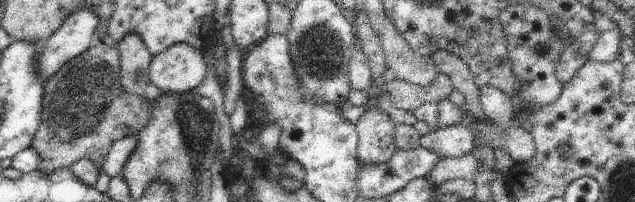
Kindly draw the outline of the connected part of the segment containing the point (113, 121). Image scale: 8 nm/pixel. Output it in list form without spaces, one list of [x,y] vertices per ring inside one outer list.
[[[98,42],[63,65],[44,83],[41,122],[31,143],[40,156],[36,170],[47,176],[57,169],[69,168],[78,160],[87,159],[93,161],[102,173],[103,163],[112,144],[132,134],[138,134],[151,121],[152,110],[146,103],[145,95],[128,94],[121,86],[119,54],[118,49]]]

